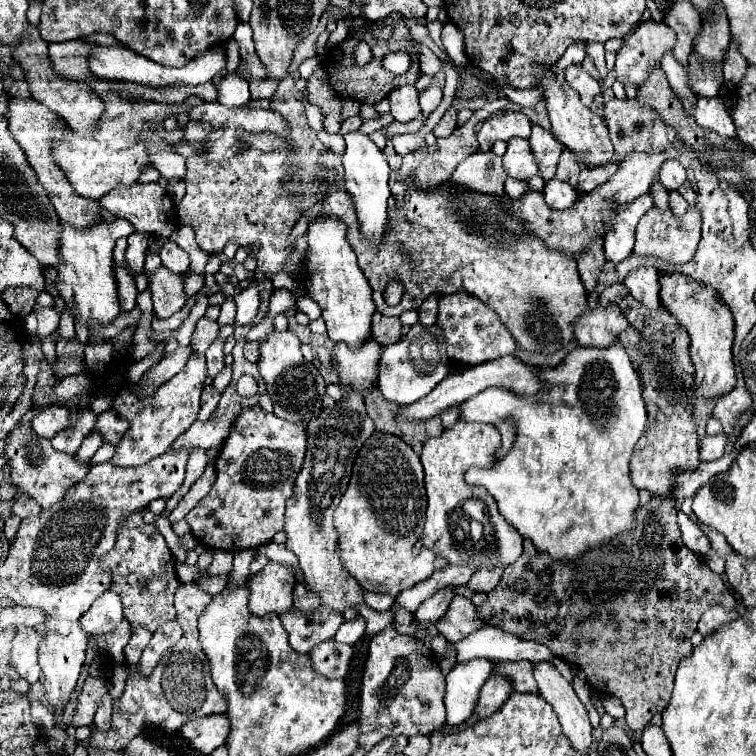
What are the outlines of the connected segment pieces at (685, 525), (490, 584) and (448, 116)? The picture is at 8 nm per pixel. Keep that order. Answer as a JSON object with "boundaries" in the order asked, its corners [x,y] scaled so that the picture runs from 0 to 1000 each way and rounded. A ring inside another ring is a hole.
{"boundaries":[[[[897,676],[897,694],[899,694],[899,702],[902,702],[902,718],[913,729],[918,729],[921,734],[931,737],[939,729],[939,716],[929,705],[929,700],[918,689],[913,689],[913,684],[905,681],[902,676]]],[[[659,747],[656,753],[643,753],[643,750],[638,750],[638,753],[632,753],[632,755],[622,763],[619,776],[622,776],[622,782],[627,782],[627,784],[648,784],[648,782],[659,774],[661,763],[664,763],[664,750],[661,750],[661,747]]],[[[595,142],[595,144],[587,149],[587,155],[582,157],[582,163],[577,165],[574,179],[577,179],[577,181],[593,181],[593,179],[601,176],[601,171],[603,171],[603,144]]]]}

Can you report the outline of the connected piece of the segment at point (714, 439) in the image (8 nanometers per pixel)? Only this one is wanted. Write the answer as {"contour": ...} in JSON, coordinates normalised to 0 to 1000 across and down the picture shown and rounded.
{"contour":[[[937,575],[929,586],[926,586],[926,610],[944,610],[950,604],[955,604],[960,599],[960,575]]]}

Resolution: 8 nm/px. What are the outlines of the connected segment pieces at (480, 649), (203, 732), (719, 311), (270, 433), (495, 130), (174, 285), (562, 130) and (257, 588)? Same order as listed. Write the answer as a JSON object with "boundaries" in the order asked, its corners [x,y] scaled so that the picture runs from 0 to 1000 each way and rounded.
{"boundaries":[[[[643,827],[635,835],[622,837],[616,845],[606,848],[606,877],[622,872],[648,872],[648,874],[733,874],[733,864],[709,848],[688,845],[677,837],[669,837],[659,829]]],[[[275,946],[265,951],[254,951],[238,962],[238,972],[254,983],[265,996],[275,999],[286,988],[296,985],[299,972],[304,970],[304,959],[299,956],[299,946]]],[[[873,364],[876,369],[876,403],[884,414],[894,419],[894,425],[907,435],[913,443],[913,475],[918,480],[918,520],[929,528],[947,528],[952,522],[960,522],[974,509],[974,493],[971,493],[971,478],[968,478],[968,451],[971,451],[971,422],[939,385],[929,385],[923,374],[918,374],[913,366],[905,364]]],[[[344,536],[320,538],[317,549],[304,565],[304,575],[286,604],[286,639],[278,652],[246,681],[249,694],[254,697],[257,710],[278,726],[294,729],[320,729],[339,726],[360,716],[360,710],[373,702],[376,692],[376,668],[389,655],[392,628],[399,620],[399,610],[405,602],[405,560],[384,560],[362,546],[352,546]]],[[[653,149],[638,163],[638,171],[632,173],[632,189],[640,200],[648,200],[653,187],[672,187],[677,181],[701,181],[701,160],[693,149]]],[[[209,353],[209,358],[201,364],[198,385],[204,398],[204,414],[212,422],[228,419],[243,406],[249,396],[243,388],[243,364],[228,361],[220,353]]],[[[720,94],[720,102],[712,107],[712,112],[720,115],[722,144],[725,144],[725,152],[730,160],[730,176],[735,179],[735,184],[751,200],[757,200],[759,210],[770,216],[772,221],[783,224],[783,221],[799,221],[799,218],[812,216],[812,197],[810,197],[799,157],[791,155],[778,142],[770,142],[770,136],[765,136],[765,126],[759,126],[759,118],[754,118],[754,112],[746,104],[725,102],[722,97],[725,94]]],[[[357,742],[347,755],[333,761],[333,766],[328,769],[328,808],[341,816],[357,808],[368,813],[384,808],[389,769],[389,758],[381,750]]]]}

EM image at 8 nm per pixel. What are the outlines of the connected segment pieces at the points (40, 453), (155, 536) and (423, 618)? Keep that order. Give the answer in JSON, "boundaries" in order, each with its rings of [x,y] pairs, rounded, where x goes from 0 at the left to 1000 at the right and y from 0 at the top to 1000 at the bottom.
{"boundaries":[[[[21,565],[13,570],[13,575],[8,578],[8,591],[5,591],[5,602],[16,618],[16,639],[37,652],[42,660],[48,660],[56,673],[66,673],[71,671],[77,663],[82,663],[90,652],[90,647],[101,644],[119,623],[119,615],[101,610],[95,602],[90,599],[79,599],[66,589],[66,581],[56,581],[50,575],[45,575],[42,565]]],[[[190,673],[172,679],[159,692],[156,713],[148,729],[135,734],[135,753],[146,755],[148,774],[146,782],[156,784],[164,798],[164,816],[175,832],[193,829],[196,835],[206,835],[220,821],[233,819],[230,806],[230,784],[238,776],[233,763],[230,737],[214,710],[214,705],[204,697],[190,692]]],[[[593,776],[593,779],[585,779],[579,784],[574,784],[569,792],[563,792],[548,811],[548,819],[553,824],[558,824],[561,829],[571,829],[577,827],[579,819],[585,819],[593,808],[593,800],[595,795],[601,792],[601,776]]]]}

